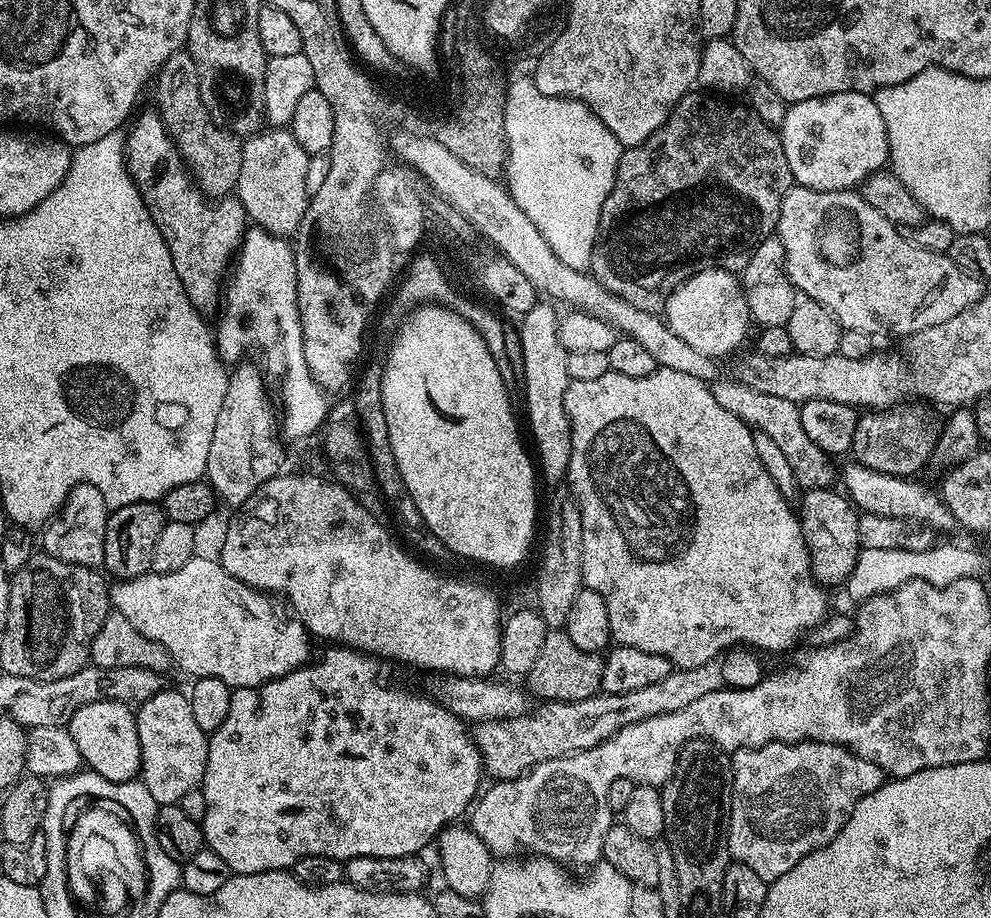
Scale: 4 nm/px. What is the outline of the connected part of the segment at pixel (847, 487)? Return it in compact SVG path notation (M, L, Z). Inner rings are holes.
M849 462L844 472L842 468L842 480L843 476L843 491L860 512L886 514L890 518L902 518L903 520L917 520L937 530L957 527L958 523L952 516L951 510L944 504L941 493L931 492L926 485L919 484L919 479L882 474L878 470L870 470L855 462Z

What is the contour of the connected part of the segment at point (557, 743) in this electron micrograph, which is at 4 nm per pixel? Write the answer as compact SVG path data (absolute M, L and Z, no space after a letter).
M737 646L723 653L722 658L702 666L674 670L662 678L662 682L653 682L642 690L630 690L630 694L597 694L585 700L544 702L537 712L529 710L509 720L481 720L475 725L474 739L483 771L487 775L489 772L493 781L513 780L542 762L590 750L626 726L634 726L658 714L682 710L682 706L690 706L690 702L698 702L698 698L719 688L758 686L762 671L755 655L759 656L747 647Z

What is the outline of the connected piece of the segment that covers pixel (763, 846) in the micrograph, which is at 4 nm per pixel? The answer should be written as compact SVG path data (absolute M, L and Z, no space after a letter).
M775 740L772 744L764 744L761 748L739 748L738 751L731 753L730 759L732 762L732 799L726 812L728 855L735 863L750 866L750 870L754 870L754 874L758 874L758 878L766 882L782 878L782 874L786 874L786 870L794 870L794 866L798 866L798 862L802 862L806 854L829 844L838 834L838 830L842 830L846 818L854 810L858 801L866 794L878 790L886 780L885 772L874 762L856 756L849 748L843 748L841 744L827 744L821 740L802 740L795 744L784 744L781 740Z

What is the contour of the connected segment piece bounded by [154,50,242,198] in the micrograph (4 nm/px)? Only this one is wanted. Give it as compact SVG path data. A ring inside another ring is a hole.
M187 50L170 54L170 58L166 58L166 62L154 77L154 88L155 84L157 104L155 107L158 109L160 117L164 119L164 125L168 127L168 133L172 135L176 149L180 151L180 157L187 164L189 173L194 177L200 191L209 198L224 198L235 193L238 174L242 170L242 140L241 137L217 123L214 116L211 116L213 113L200 90L200 75L196 69L194 58Z

